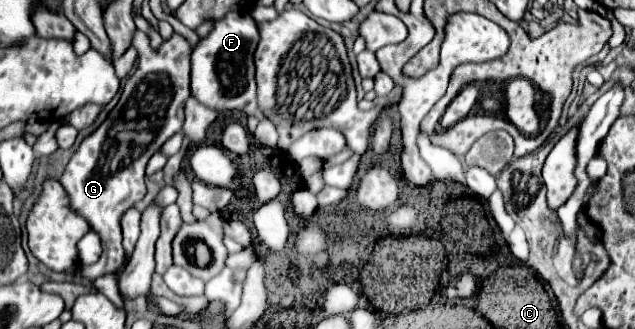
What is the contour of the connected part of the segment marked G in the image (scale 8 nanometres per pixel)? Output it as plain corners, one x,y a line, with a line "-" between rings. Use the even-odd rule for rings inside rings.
136,30
134,48
138,50
138,66
126,78
116,108
112,108
106,120
82,140
82,144
72,154
60,178
70,196
72,208
80,216
84,216
90,222
90,228
94,230
88,232
78,242
80,264
90,266
80,266
76,272
78,276
88,278
92,282
100,276
114,274
122,268
126,260
120,234
122,214
146,196
146,184
144,184
146,162
154,152
162,148
162,144
172,134
176,134
182,128
184,100
190,94
192,44
184,36
174,34
170,40
162,42
160,48
152,48
148,36
-
100,238
102,238
102,256
100,256

